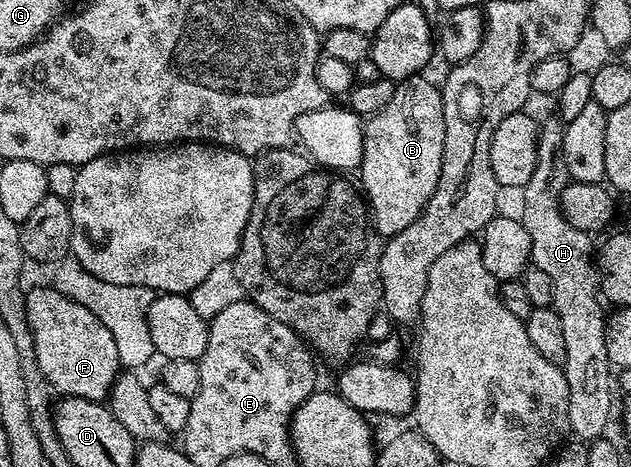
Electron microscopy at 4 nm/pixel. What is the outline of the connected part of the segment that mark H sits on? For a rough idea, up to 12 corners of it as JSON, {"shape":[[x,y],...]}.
{"shape":[[540,122],[519,219],[551,279],[569,428],[606,436],[615,377],[595,241],[561,210],[564,130]]}

